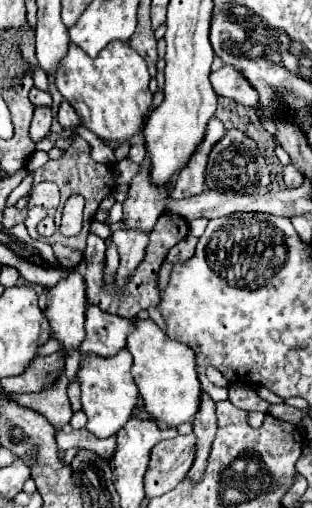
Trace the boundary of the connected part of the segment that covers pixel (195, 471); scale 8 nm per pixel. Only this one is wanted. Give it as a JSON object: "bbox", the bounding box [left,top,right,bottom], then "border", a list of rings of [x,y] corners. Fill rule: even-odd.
{"bbox":[188,392,216,482],"border":[[[202,392],[198,416],[194,416],[194,434],[198,438],[196,460],[194,460],[194,466],[188,472],[188,476],[192,482],[198,482],[198,480],[202,480],[202,472],[206,468],[206,460],[210,454],[210,444],[216,434],[216,404],[206,392]]]}

